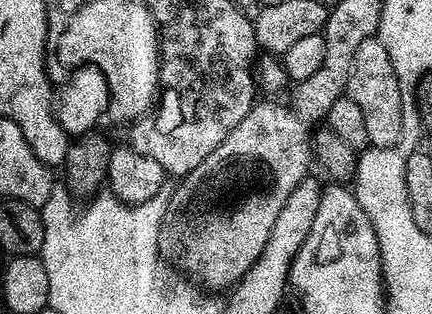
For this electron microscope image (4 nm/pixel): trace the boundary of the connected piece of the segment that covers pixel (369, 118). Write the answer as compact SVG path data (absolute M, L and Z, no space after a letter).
M377 37L364 40L364 44L356 48L356 60L352 60L352 72L346 89L349 98L356 100L356 104L360 104L360 112L364 112L370 146L381 148L396 144L402 131L402 93L396 72L392 72L392 60L388 60L388 51Z

